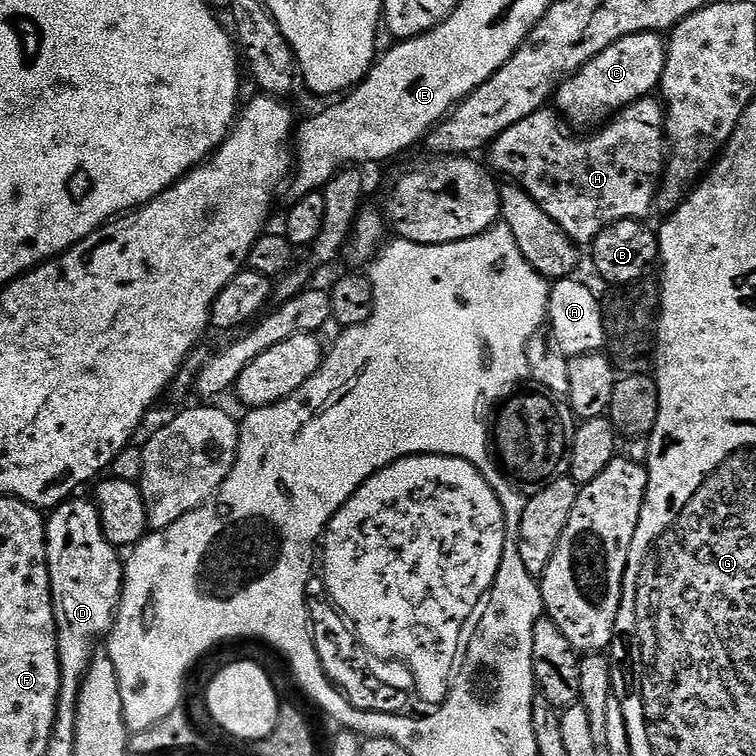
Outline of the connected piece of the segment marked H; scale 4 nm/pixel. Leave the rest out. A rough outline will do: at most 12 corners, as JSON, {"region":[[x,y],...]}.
{"region":[[635,100],[591,134],[559,111],[487,149],[578,246],[648,218],[666,109]]}

